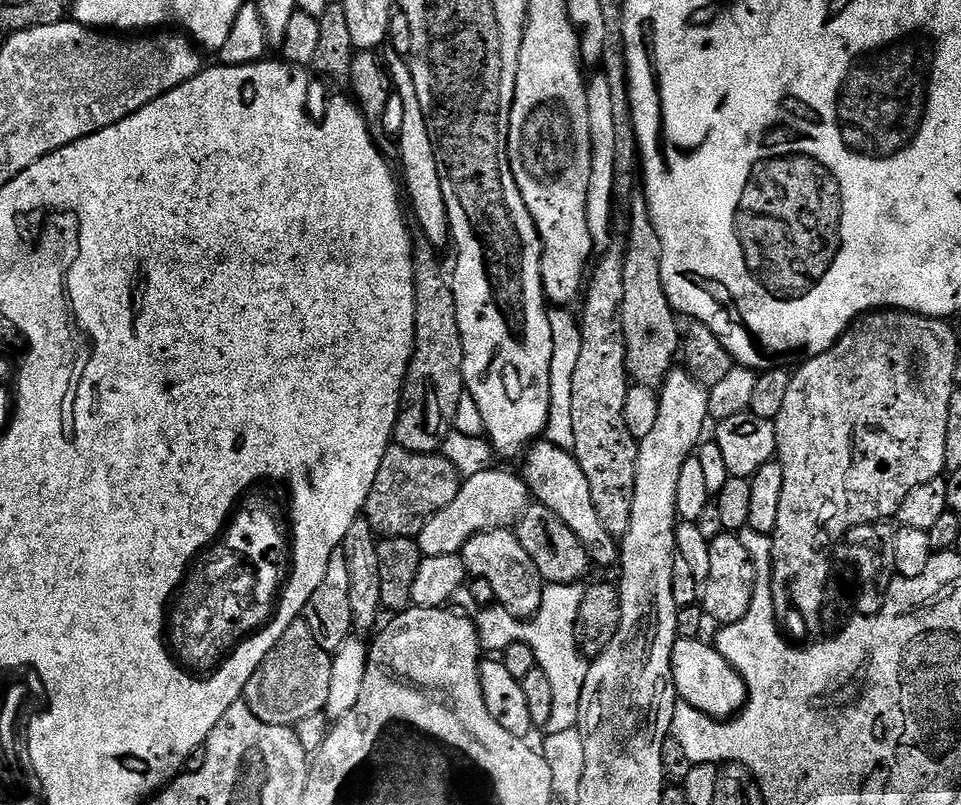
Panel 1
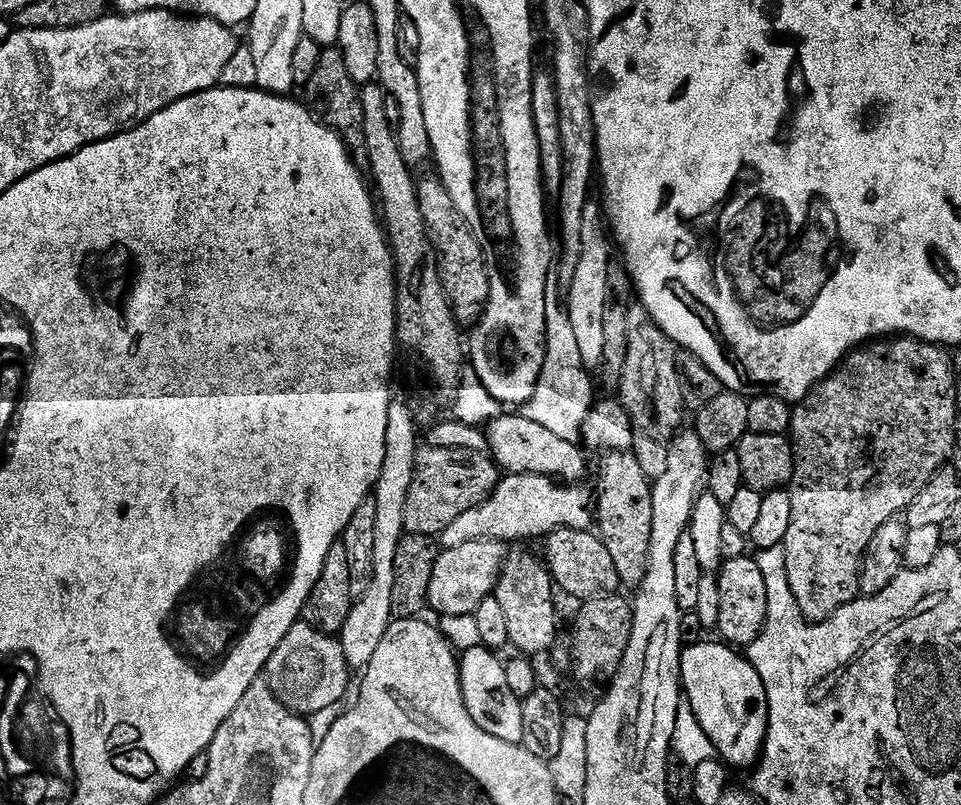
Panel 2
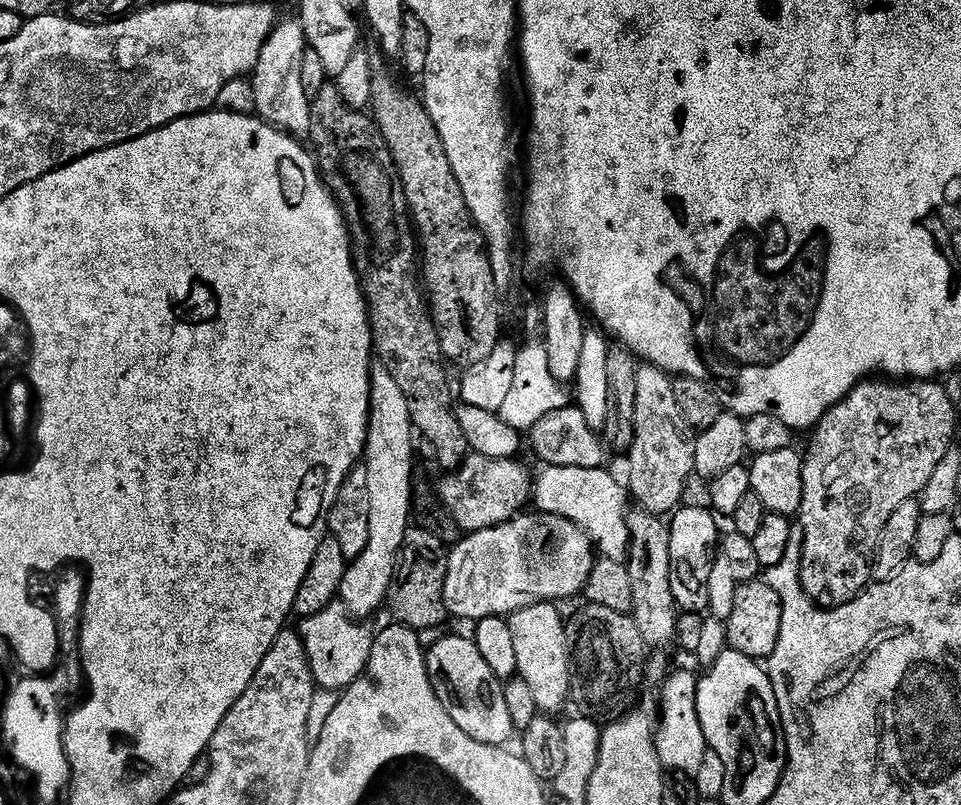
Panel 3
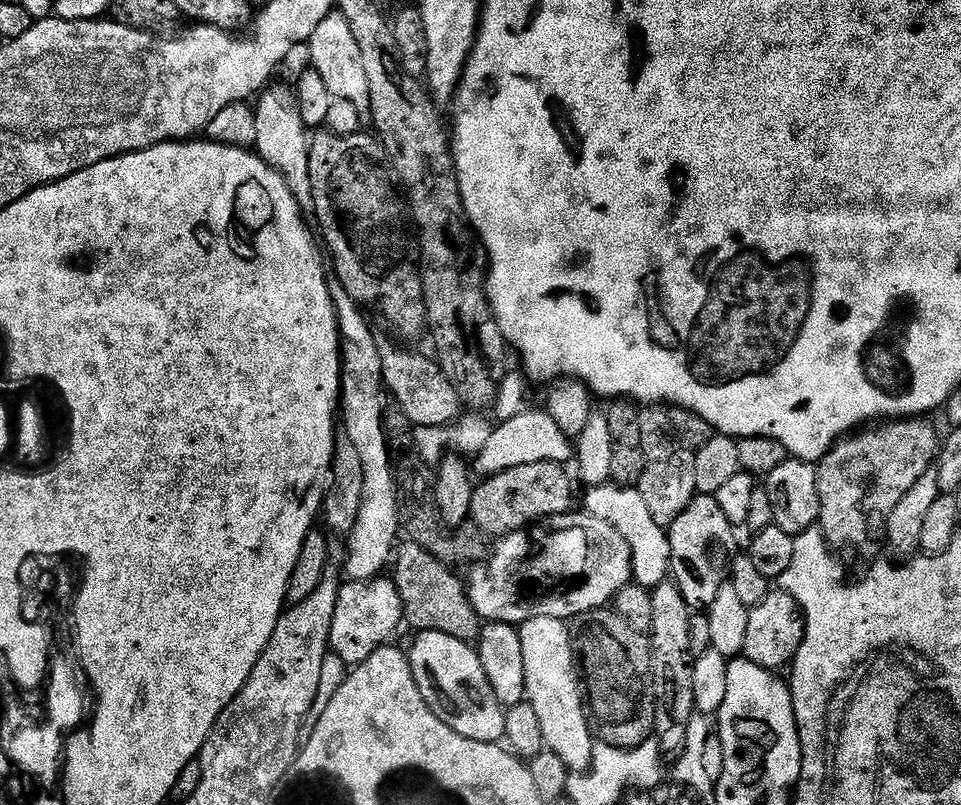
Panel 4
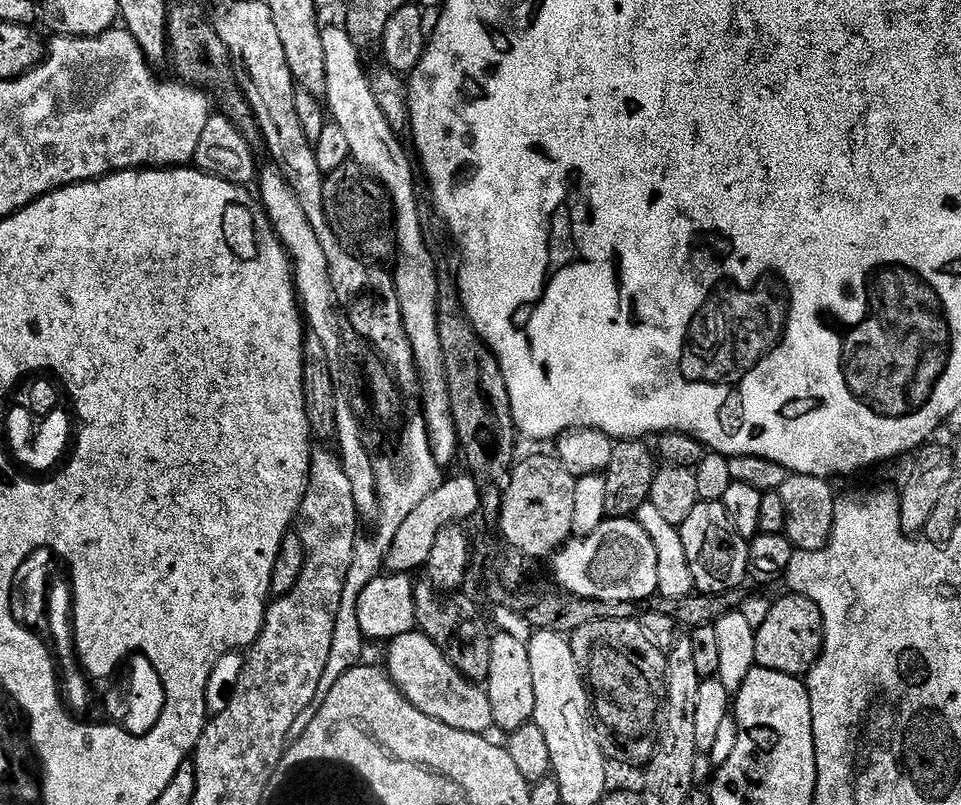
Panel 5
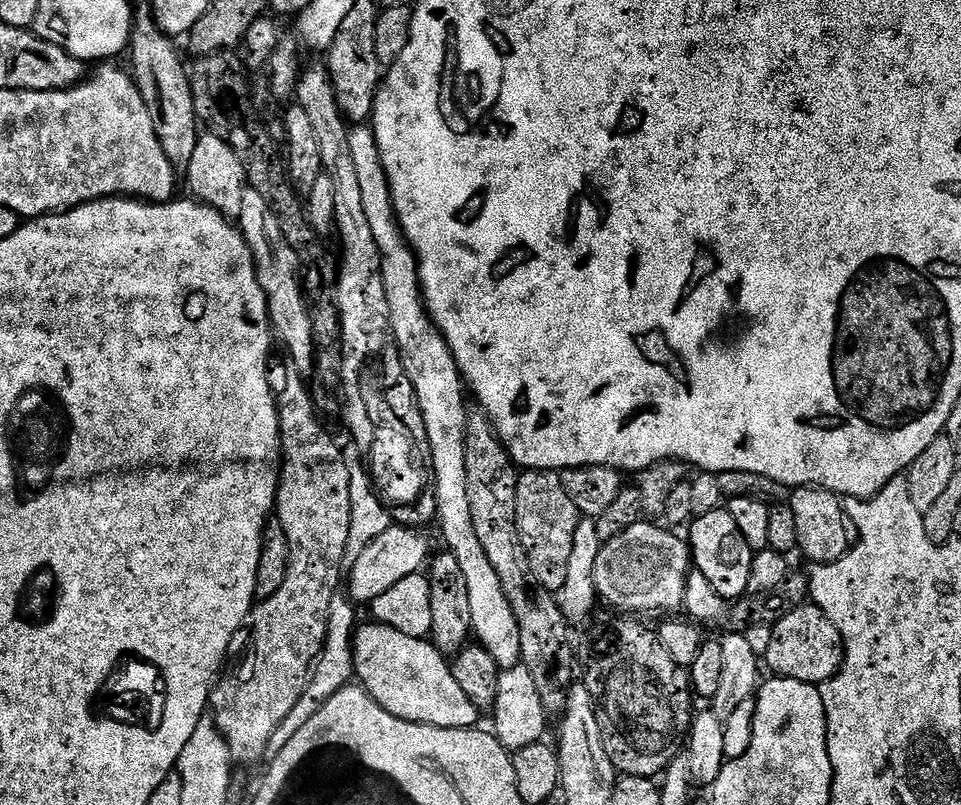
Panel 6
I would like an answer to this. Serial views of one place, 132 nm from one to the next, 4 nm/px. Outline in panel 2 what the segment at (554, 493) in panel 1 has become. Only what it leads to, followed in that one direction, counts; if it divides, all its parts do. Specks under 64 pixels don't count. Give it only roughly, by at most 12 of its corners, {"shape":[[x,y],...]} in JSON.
{"shape":[[519,414],[486,424],[505,473],[580,482],[584,456]]}

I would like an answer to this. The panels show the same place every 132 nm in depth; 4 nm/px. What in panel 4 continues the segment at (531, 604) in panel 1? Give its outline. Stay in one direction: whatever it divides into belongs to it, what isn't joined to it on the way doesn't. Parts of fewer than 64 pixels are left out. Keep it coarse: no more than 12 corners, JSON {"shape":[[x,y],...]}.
{"shape":[[518,628],[526,702],[569,773],[592,765],[594,733],[568,630]]}

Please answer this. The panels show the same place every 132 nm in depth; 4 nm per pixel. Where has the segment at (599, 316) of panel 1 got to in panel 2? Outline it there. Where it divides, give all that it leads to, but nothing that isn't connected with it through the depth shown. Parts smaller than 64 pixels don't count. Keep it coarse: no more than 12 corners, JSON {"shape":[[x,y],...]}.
{"shape":[[605,451],[598,535],[621,585],[646,574],[652,484],[631,451]]}

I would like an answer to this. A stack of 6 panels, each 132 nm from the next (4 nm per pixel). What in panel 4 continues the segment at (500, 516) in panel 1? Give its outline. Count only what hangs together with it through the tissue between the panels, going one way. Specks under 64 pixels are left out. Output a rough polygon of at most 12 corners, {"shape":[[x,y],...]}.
{"shape":[[589,487],[583,511],[626,538],[633,581],[669,579],[665,525],[639,487]]}

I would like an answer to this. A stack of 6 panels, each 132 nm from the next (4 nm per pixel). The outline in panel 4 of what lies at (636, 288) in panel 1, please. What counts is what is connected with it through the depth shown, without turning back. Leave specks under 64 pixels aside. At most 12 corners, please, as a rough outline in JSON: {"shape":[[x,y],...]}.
{"shape":[[660,406],[640,412],[638,487],[654,522],[670,526],[698,494],[695,451]]}

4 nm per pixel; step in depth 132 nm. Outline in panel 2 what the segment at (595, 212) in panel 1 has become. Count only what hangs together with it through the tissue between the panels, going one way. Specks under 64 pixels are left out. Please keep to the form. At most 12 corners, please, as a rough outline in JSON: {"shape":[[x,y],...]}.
{"shape":[[590,200],[566,294],[589,370],[603,360],[603,311],[614,261],[603,209]]}

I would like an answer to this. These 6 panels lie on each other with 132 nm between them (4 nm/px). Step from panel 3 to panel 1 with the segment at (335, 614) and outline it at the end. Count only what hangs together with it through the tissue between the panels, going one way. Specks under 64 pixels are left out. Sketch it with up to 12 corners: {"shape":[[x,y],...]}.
{"shape":[[290,625],[242,700],[292,728],[327,709],[332,656]]}

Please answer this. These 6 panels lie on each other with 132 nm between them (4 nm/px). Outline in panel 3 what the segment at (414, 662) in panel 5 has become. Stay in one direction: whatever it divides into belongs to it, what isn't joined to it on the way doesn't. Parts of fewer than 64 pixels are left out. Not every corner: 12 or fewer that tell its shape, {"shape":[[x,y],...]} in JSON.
{"shape":[[468,636],[426,652],[438,702],[476,742],[516,729],[503,681]]}

